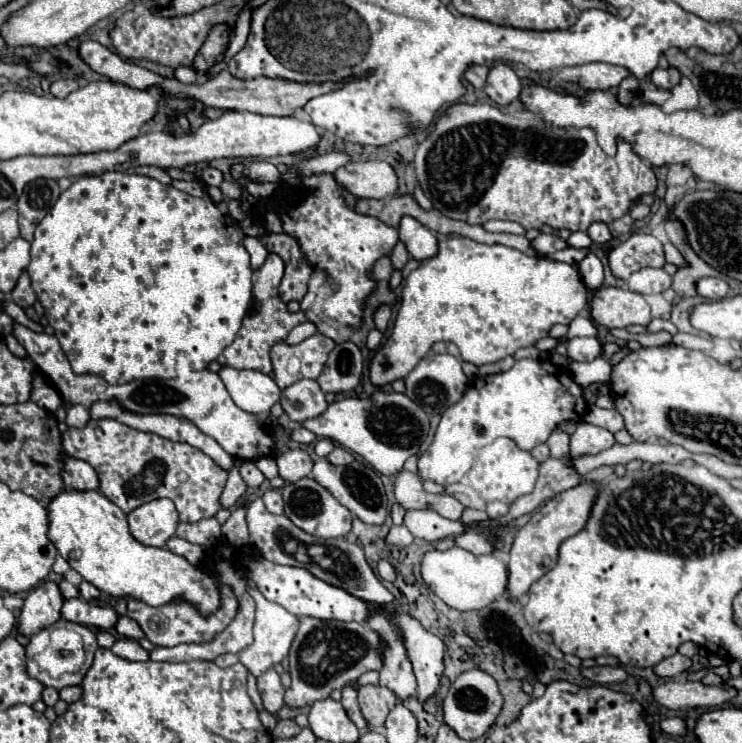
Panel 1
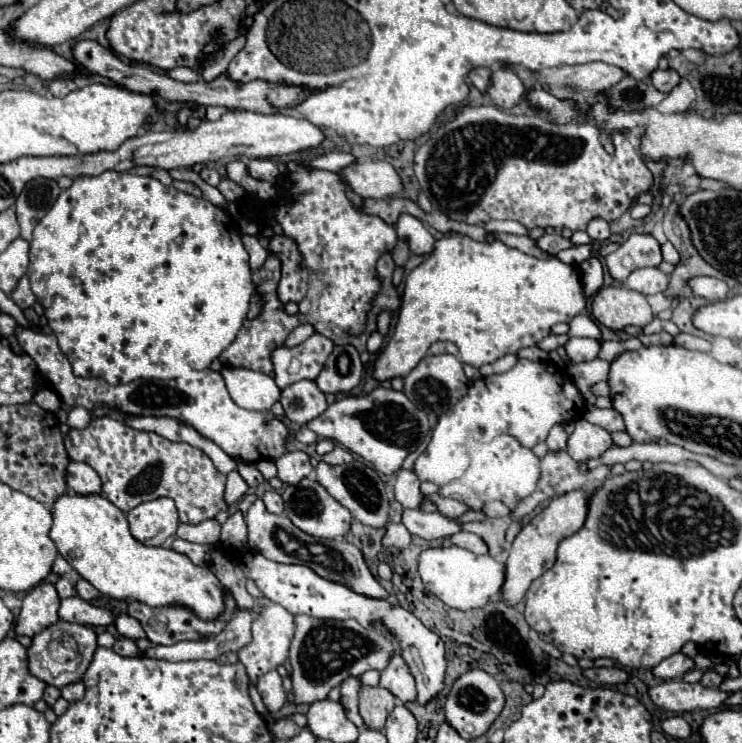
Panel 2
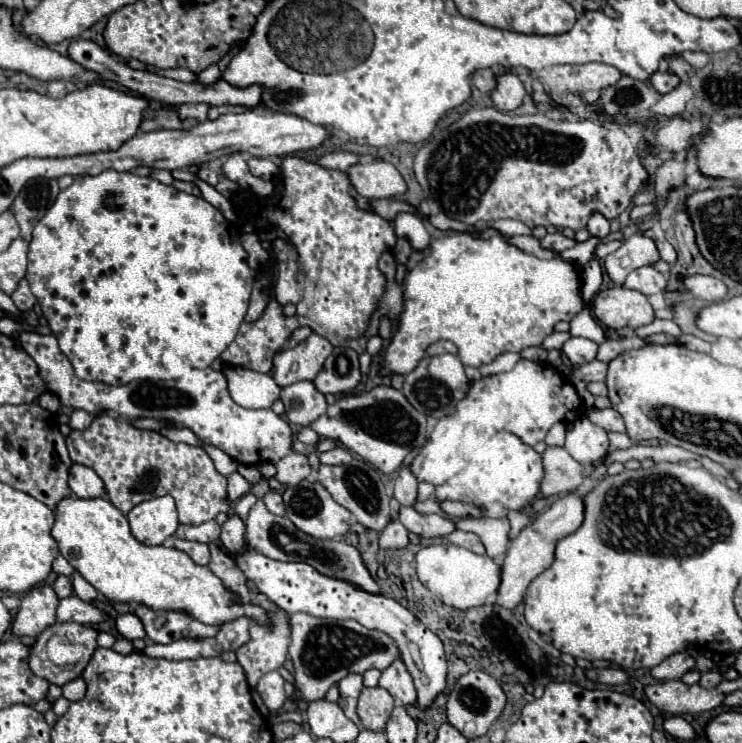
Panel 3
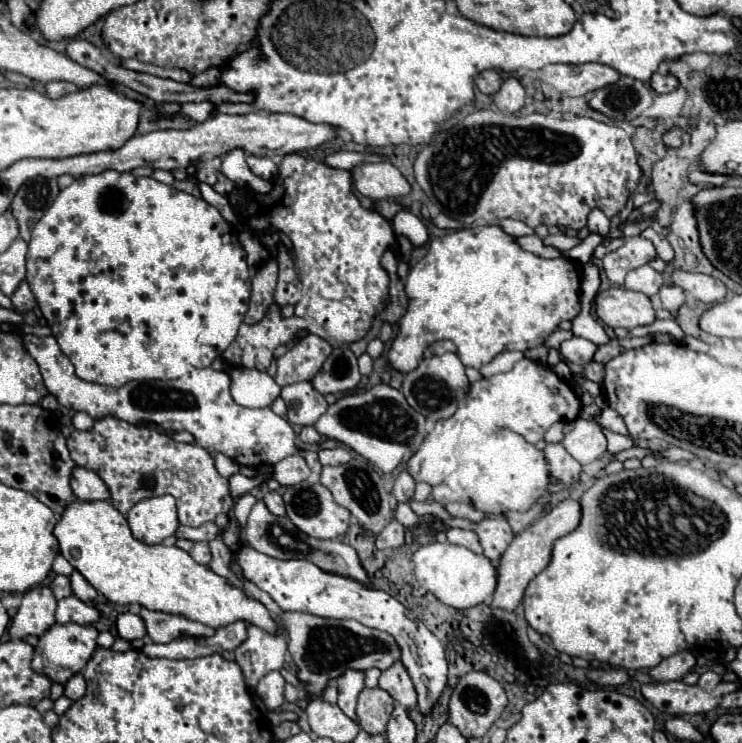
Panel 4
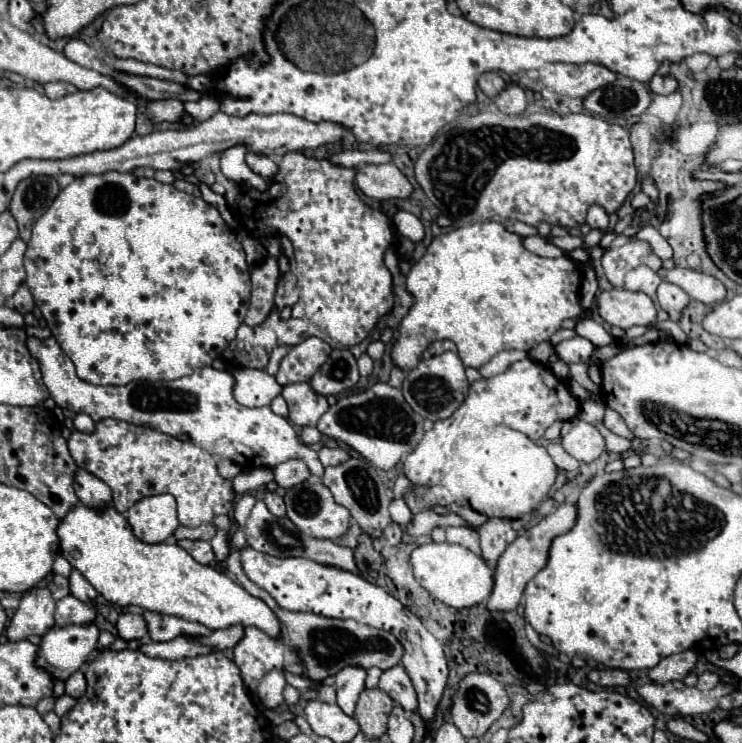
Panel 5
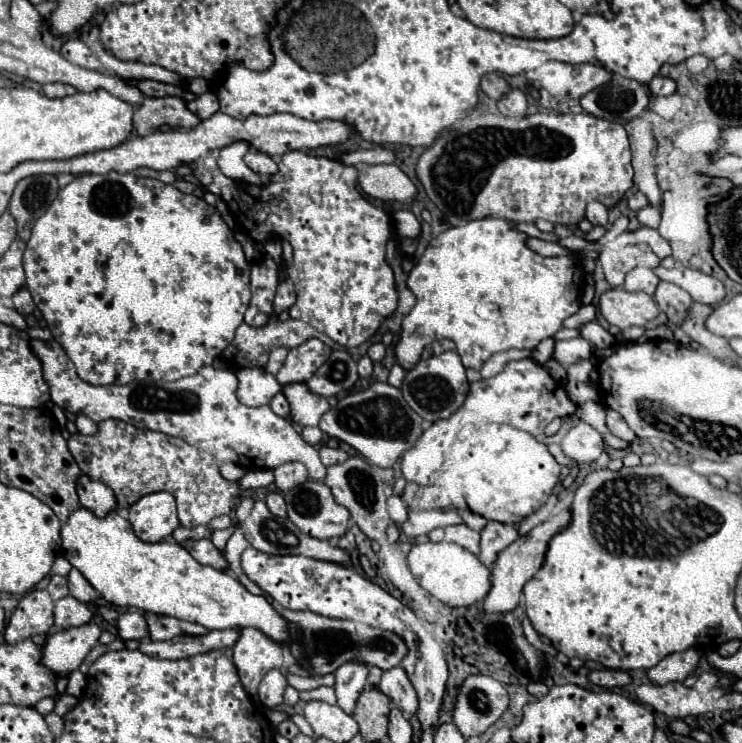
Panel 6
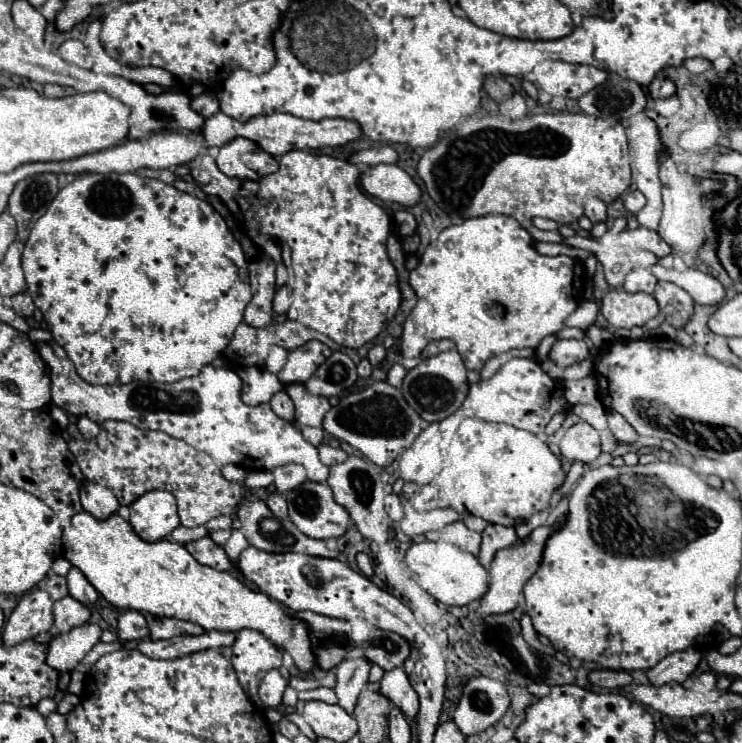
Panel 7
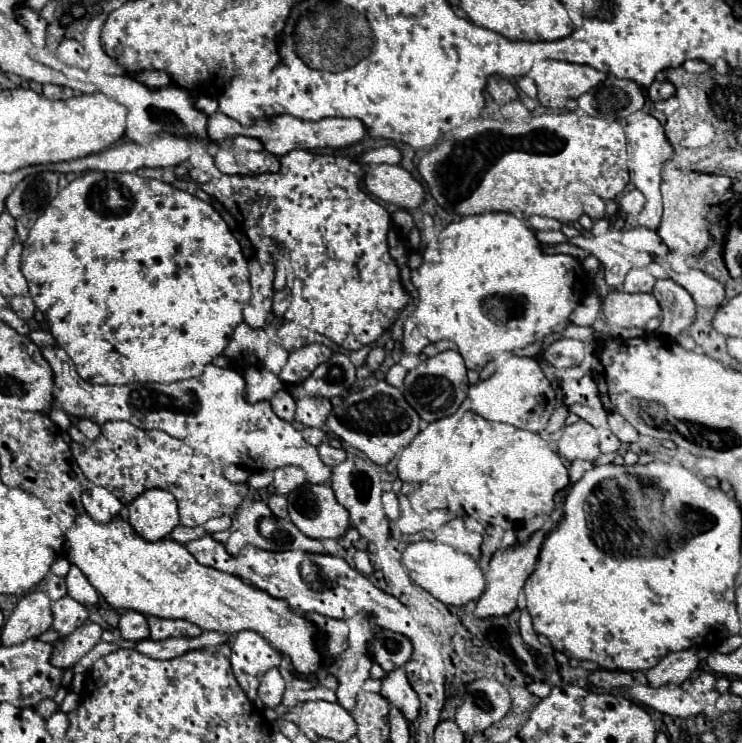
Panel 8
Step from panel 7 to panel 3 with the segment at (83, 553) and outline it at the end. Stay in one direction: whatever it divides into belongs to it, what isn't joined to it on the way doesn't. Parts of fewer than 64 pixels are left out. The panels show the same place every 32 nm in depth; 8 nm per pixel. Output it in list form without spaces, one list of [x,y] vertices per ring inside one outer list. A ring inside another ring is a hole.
[[[64,498],[58,504],[52,536],[58,542],[60,554],[112,602],[138,602],[152,610],[176,610],[210,626],[220,626],[240,616],[258,624],[268,620],[262,606],[240,604],[236,592],[226,588],[208,566],[196,564],[186,552],[138,542],[130,534],[126,516],[106,498]]]

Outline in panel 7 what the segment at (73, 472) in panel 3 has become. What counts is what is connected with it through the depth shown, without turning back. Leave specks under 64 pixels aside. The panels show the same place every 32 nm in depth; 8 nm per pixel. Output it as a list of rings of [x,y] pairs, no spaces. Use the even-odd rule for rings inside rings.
[[[92,482],[88,486],[80,488],[80,502],[82,502],[82,508],[98,520],[108,518],[110,514],[114,514],[120,508],[114,492],[108,486],[92,484]]]

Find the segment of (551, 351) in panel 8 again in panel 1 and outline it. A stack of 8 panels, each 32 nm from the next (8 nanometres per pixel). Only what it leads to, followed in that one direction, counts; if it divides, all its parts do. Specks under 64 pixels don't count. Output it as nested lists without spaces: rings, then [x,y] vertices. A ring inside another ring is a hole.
[[[572,338],[568,340],[566,348],[568,348],[568,358],[576,362],[594,360],[602,352],[602,344],[598,338]]]

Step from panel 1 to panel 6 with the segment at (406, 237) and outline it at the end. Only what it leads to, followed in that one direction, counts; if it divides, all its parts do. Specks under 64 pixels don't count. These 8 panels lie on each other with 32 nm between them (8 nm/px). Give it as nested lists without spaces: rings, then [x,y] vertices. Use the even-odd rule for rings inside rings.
[[[398,210],[392,214],[396,230],[400,236],[408,236],[408,238],[416,238],[420,236],[420,222],[416,220],[416,216],[408,210]]]

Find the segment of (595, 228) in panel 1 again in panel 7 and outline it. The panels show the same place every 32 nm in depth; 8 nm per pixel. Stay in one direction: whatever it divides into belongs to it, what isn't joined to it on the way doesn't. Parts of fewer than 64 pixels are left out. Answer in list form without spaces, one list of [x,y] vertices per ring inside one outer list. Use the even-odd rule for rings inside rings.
[[[588,198],[586,206],[584,206],[584,214],[594,222],[606,222],[606,204],[598,198]]]

